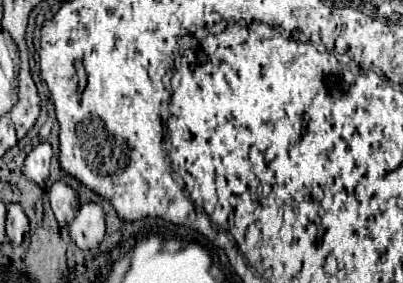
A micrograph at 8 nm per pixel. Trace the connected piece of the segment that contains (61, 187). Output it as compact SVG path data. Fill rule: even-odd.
M55 182L49 188L49 202L59 226L69 226L69 222L75 218L79 210L77 192L65 182Z

